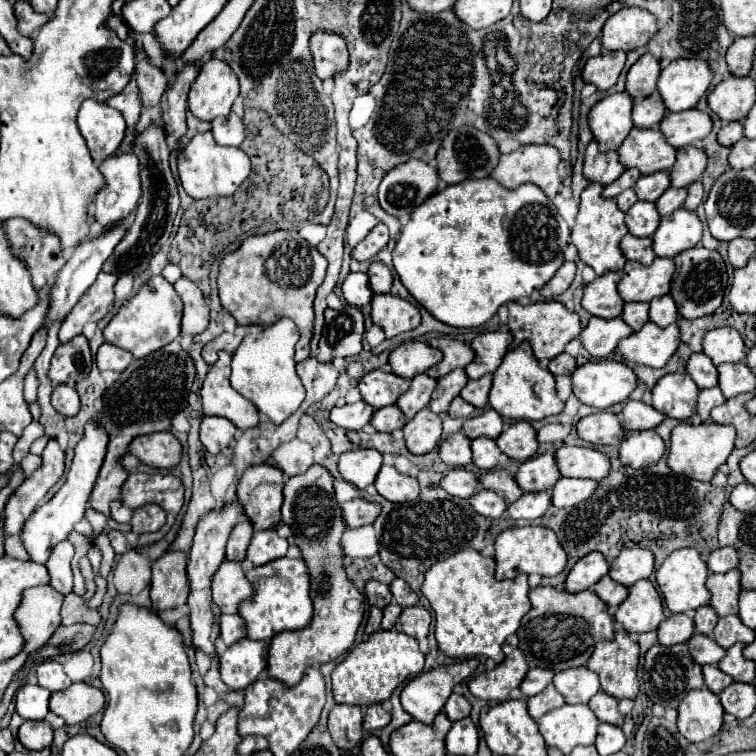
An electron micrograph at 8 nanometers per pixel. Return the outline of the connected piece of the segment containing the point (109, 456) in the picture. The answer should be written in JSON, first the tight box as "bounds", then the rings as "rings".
{"bounds":[88,341,194,515],"rings":[[[172,341],[162,349],[146,355],[144,359],[134,359],[130,367],[120,375],[120,379],[110,389],[106,389],[100,421],[110,435],[110,443],[88,503],[94,511],[110,515],[110,501],[120,497],[120,489],[128,477],[118,461],[128,451],[130,439],[154,431],[168,431],[172,417],[186,407],[186,399],[190,393],[186,381],[194,381],[194,377],[194,359],[182,351],[178,341]]]}

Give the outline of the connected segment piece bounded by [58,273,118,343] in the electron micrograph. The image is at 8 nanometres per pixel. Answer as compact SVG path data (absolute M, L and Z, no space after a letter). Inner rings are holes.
M102 273L98 281L90 287L90 293L84 293L82 299L74 305L70 315L64 319L58 331L60 343L68 343L74 335L82 333L82 327L88 321L100 321L108 313L108 305L114 301L116 275Z

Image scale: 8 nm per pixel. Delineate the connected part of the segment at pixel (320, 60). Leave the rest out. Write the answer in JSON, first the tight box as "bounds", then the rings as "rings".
{"bounds":[312,33,348,79],"rings":[[[314,33],[312,35],[312,55],[314,69],[320,79],[330,79],[348,69],[348,49],[342,37],[334,33]]]}

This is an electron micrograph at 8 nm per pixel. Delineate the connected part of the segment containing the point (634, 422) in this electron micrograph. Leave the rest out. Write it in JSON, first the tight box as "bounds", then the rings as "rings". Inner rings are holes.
{"bounds":[622,401,664,431],"rings":[[[628,401],[622,409],[622,429],[624,431],[642,431],[654,429],[664,421],[664,415],[658,413],[652,405],[642,401]]]}

